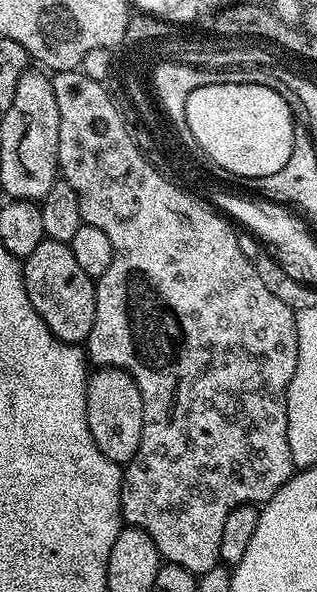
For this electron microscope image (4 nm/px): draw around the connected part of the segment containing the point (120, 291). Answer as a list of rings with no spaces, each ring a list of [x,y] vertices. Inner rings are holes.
[[[80,68],[68,69],[62,73],[54,72],[51,80],[55,103],[59,106],[57,167],[60,176],[77,193],[82,222],[91,227],[99,227],[99,231],[107,231],[107,239],[111,239],[113,252],[111,267],[107,267],[105,274],[95,281],[95,323],[87,342],[87,357],[92,364],[94,361],[94,366],[121,369],[129,373],[142,395],[142,439],[138,453],[123,469],[121,516],[126,526],[142,529],[147,531],[147,535],[151,535],[151,543],[155,543],[168,564],[178,565],[194,575],[200,575],[211,571],[211,567],[221,561],[219,539],[223,539],[223,522],[227,520],[227,515],[231,515],[231,511],[241,505],[257,505],[270,501],[275,491],[279,491],[279,487],[283,487],[283,483],[290,481],[294,475],[291,443],[287,443],[287,387],[291,383],[291,375],[295,375],[299,355],[295,310],[287,307],[287,303],[279,300],[263,284],[263,279],[259,279],[259,271],[255,271],[251,257],[241,250],[236,231],[228,225],[230,222],[200,196],[165,177],[147,156],[130,145],[123,119],[119,119],[117,113],[113,112],[114,104],[111,103],[102,82],[91,79]]]

